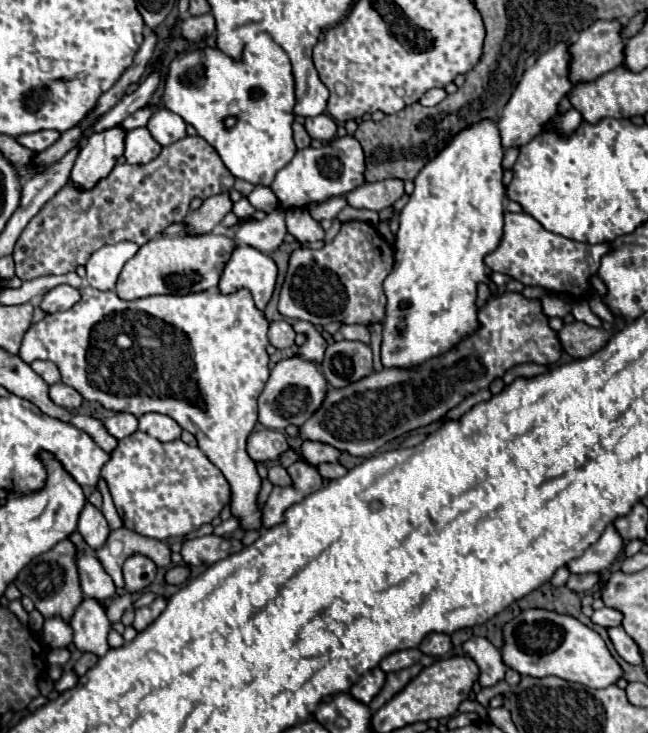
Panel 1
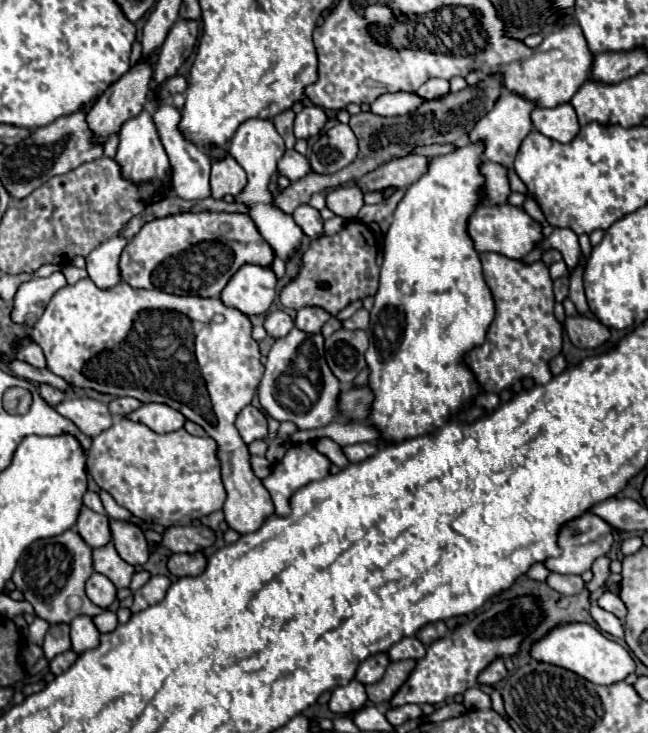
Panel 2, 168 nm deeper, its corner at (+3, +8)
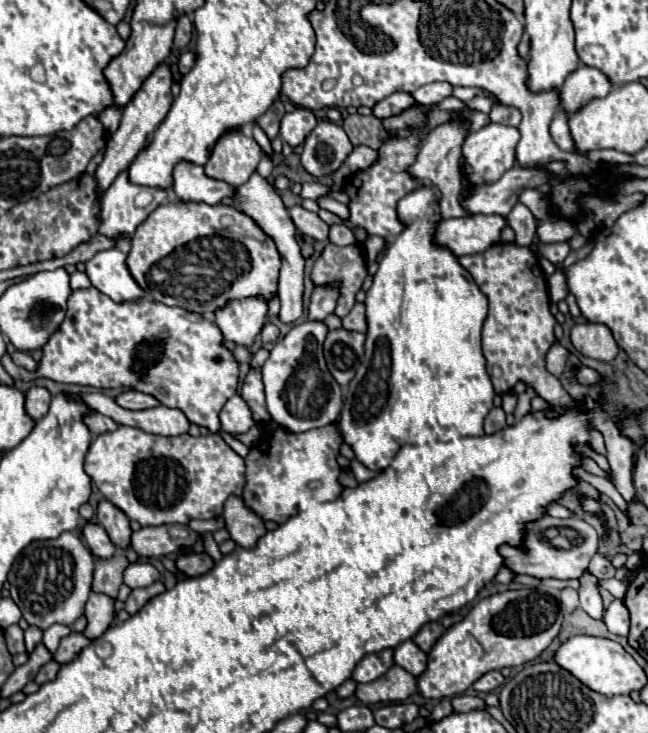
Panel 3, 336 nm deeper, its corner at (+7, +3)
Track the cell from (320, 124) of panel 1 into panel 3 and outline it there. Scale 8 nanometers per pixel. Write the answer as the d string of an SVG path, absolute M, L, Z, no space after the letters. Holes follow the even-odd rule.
M296 107L292 113L286 113L280 123L280 137L290 145L296 147L300 145L306 135L316 127L316 117L312 111Z

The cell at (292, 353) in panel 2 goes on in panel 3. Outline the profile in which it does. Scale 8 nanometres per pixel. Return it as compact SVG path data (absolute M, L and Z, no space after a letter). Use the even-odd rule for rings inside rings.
M302 321L290 329L286 337L274 343L268 361L262 367L264 387L266 387L266 407L272 419L288 431L302 433L308 429L324 427L334 423L340 407L342 393L334 377L328 373L322 343L328 333L324 321Z

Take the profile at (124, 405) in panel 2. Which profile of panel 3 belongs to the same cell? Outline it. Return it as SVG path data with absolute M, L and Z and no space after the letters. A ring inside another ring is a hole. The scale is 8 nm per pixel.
M124 391L122 395L116 397L116 403L122 405L124 409L148 409L148 407L156 407L160 405L160 401L148 393L140 393L140 391Z

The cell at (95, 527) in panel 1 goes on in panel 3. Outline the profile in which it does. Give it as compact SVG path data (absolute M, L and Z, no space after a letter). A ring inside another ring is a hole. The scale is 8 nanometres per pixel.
M92 523L84 525L84 539L96 557L108 559L116 553L116 545L110 541L108 533L100 525L92 525Z

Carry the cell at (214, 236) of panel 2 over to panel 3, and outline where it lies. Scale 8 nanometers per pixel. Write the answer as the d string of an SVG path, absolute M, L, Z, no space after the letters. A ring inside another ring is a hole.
M178 201L158 205L148 219L136 227L136 233L132 235L132 249L128 253L128 269L136 283L146 291L148 299L212 317L216 309L226 307L234 299L274 299L278 295L280 253L274 239L266 235L262 227L244 211L222 203L206 205L196 201Z

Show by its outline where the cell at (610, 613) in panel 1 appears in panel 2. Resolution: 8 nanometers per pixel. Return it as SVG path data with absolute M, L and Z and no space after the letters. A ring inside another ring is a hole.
M606 590L606 592L598 598L596 604L598 604L600 608L604 608L606 612L612 612L612 614L618 616L620 620L624 620L624 616L626 616L626 606L624 606L624 602L620 600L618 594L614 594L614 592L610 592L610 590Z

